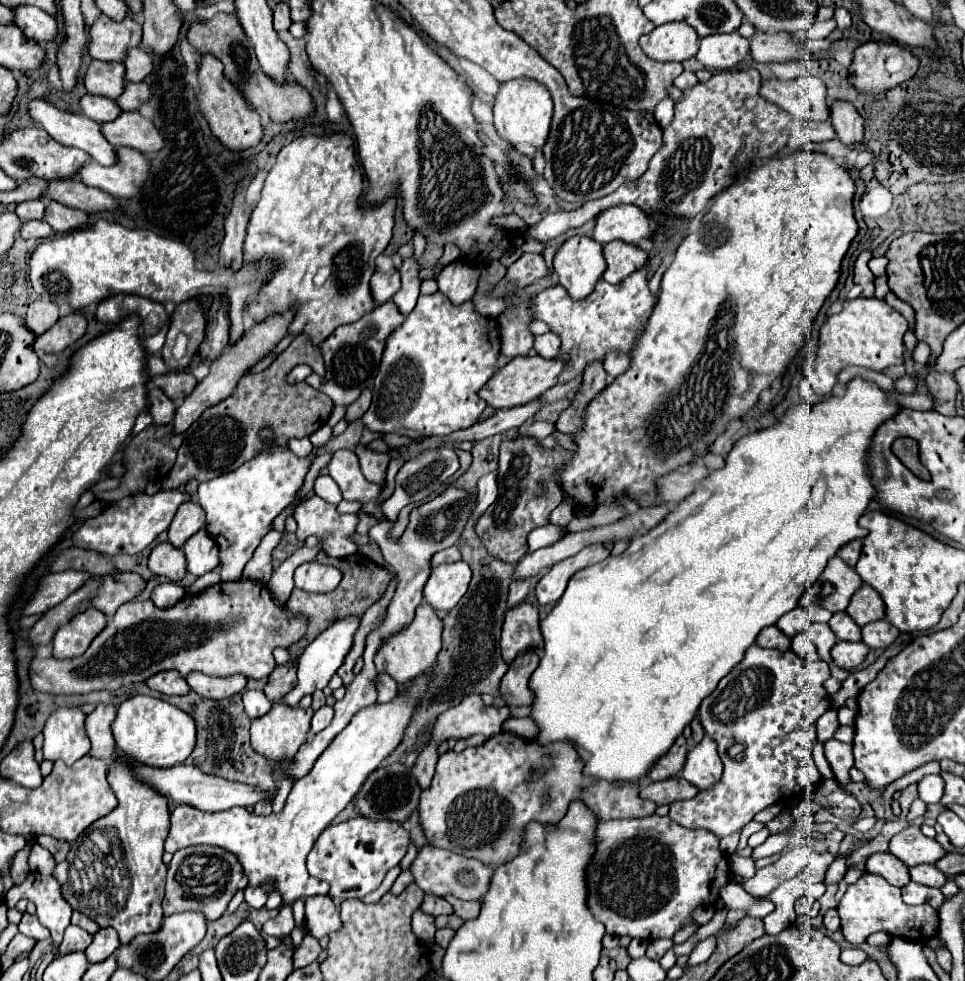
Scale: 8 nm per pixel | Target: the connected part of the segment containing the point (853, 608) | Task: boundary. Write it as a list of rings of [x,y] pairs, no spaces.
[[[863,584],[857,594],[853,594],[849,606],[847,606],[847,614],[859,624],[865,626],[873,620],[881,620],[885,618],[885,602],[879,596],[877,590],[873,590],[869,584]]]

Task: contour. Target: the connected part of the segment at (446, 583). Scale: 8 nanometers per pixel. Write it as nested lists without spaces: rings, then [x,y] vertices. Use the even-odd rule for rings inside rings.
[[[465,562],[441,564],[433,568],[427,584],[425,584],[425,602],[429,602],[435,610],[451,610],[467,592],[471,582],[471,568]]]

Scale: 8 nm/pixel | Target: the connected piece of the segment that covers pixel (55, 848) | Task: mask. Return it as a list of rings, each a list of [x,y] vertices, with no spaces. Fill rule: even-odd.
[[[41,834],[41,836],[37,838],[37,842],[39,842],[43,848],[47,848],[47,850],[55,856],[57,862],[63,862],[63,860],[67,858],[67,854],[69,854],[69,848],[71,848],[71,842],[63,842],[63,840],[57,840],[57,838],[53,838],[53,836],[45,836],[45,834]]]

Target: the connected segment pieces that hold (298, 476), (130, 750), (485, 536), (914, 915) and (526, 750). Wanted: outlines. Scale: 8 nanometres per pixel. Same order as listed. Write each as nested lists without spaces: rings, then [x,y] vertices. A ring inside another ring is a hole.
[[[261,430],[261,440],[263,450],[259,450],[253,460],[245,462],[241,468],[229,474],[199,484],[197,498],[201,508],[207,512],[205,530],[217,542],[219,548],[219,574],[223,582],[233,582],[241,578],[241,572],[257,550],[261,538],[269,530],[273,530],[273,520],[295,502],[309,472],[311,460],[319,450],[313,448],[309,456],[299,458],[289,448],[275,446],[271,430]]]
[[[133,696],[119,706],[117,718],[113,722],[113,736],[121,752],[133,756],[133,760],[143,766],[153,768],[171,768],[183,764],[197,742],[195,720],[191,714],[151,696]]]
[[[503,436],[499,454],[499,498],[475,524],[475,532],[489,554],[495,554],[495,558],[509,564],[519,562],[527,554],[527,534],[533,528],[545,526],[551,510],[563,502],[557,470],[567,466],[571,462],[569,458],[571,454],[565,448],[543,448],[533,436]]]
[[[865,872],[853,886],[847,888],[843,900],[849,898],[849,896],[863,896],[863,894],[881,894],[881,910],[875,908],[875,906],[873,906],[871,910],[861,906],[861,910],[859,910],[859,904],[851,904],[853,910],[851,910],[851,912],[849,912],[849,910],[845,912],[843,908],[845,908],[845,906],[849,908],[849,904],[841,904],[841,902],[839,902],[839,906],[837,906],[841,925],[840,930],[843,932],[843,936],[845,936],[845,940],[847,940],[849,944],[859,946],[863,944],[867,936],[873,934],[873,932],[887,932],[887,934],[891,934],[891,936],[903,936],[903,938],[917,940],[917,942],[923,942],[923,944],[937,934],[937,926],[939,926],[937,910],[933,910],[931,906],[925,906],[925,904],[921,904],[921,906],[907,906],[907,904],[901,900],[899,888],[889,886],[889,884],[885,882],[885,878],[873,876],[873,874],[867,874],[867,872]]]
[[[499,732],[477,748],[439,756],[433,784],[421,794],[419,818],[431,844],[501,866],[519,854],[525,820],[527,824],[555,824],[567,814],[571,800],[585,802],[599,822],[645,818],[657,808],[639,798],[639,782],[605,782],[585,776],[583,760],[569,742],[541,746],[535,740]]]

